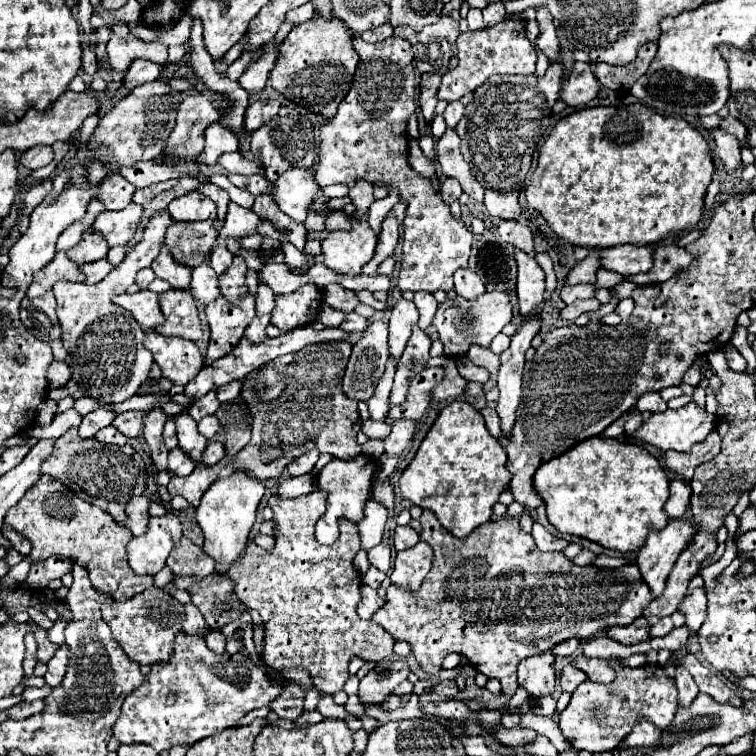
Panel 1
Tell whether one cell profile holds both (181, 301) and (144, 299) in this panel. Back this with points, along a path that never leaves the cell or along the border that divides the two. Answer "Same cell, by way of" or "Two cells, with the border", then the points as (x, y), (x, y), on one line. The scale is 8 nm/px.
Two cells, with the border (154, 329), (154, 327), (157, 327), (158, 325), (161, 325), (163, 324), (163, 322), (165, 322), (165, 317), (162, 313), (159, 304), (160, 295)

